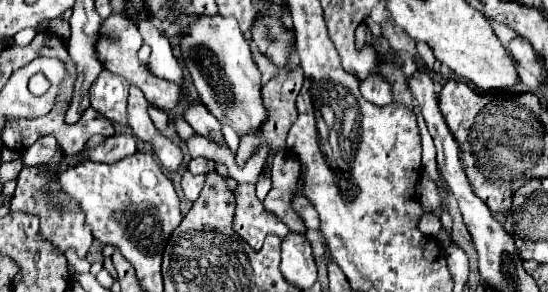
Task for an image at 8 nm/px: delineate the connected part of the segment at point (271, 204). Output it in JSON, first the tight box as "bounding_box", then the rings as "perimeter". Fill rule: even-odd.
{"bounding_box":[264,151,306,231],"perimeter":[[[286,151],[276,153],[272,161],[272,189],[264,199],[264,209],[274,217],[280,217],[282,223],[292,231],[306,231],[298,215],[290,207],[290,199],[294,195],[294,181],[300,173],[300,161]]]}

